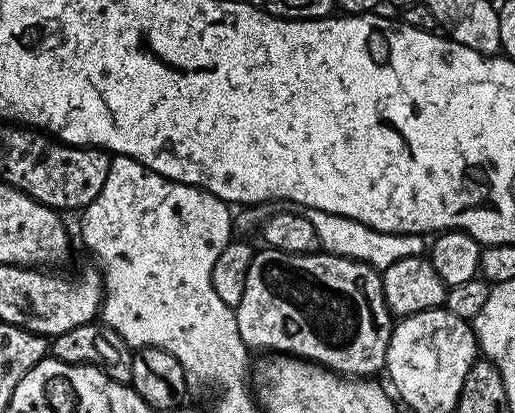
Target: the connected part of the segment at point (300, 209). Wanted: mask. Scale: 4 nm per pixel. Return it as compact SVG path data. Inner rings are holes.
M273 199L271 202L250 204L240 208L234 214L234 232L245 235L253 232L256 228L262 228L267 220L277 216L279 213L295 213L304 215L315 228L319 236L321 248L326 254L343 256L345 259L359 260L361 263L373 267L378 272L385 271L386 267L393 265L395 261L405 256L417 256L422 254L427 247L426 240L420 235L387 234L382 231L371 229L361 222L351 221L337 214L327 214L323 210L311 209L295 201L286 199Z

